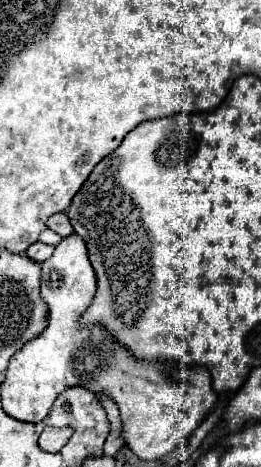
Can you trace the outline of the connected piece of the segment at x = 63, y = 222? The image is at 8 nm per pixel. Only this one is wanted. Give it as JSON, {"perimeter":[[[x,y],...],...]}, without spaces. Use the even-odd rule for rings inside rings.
{"perimeter":[[[64,212],[54,214],[52,218],[48,218],[46,226],[48,226],[48,228],[52,228],[54,232],[58,232],[60,236],[68,236],[68,234],[72,234],[72,232],[74,232],[74,228],[72,228],[72,224],[70,224],[70,218],[68,218]]]}

